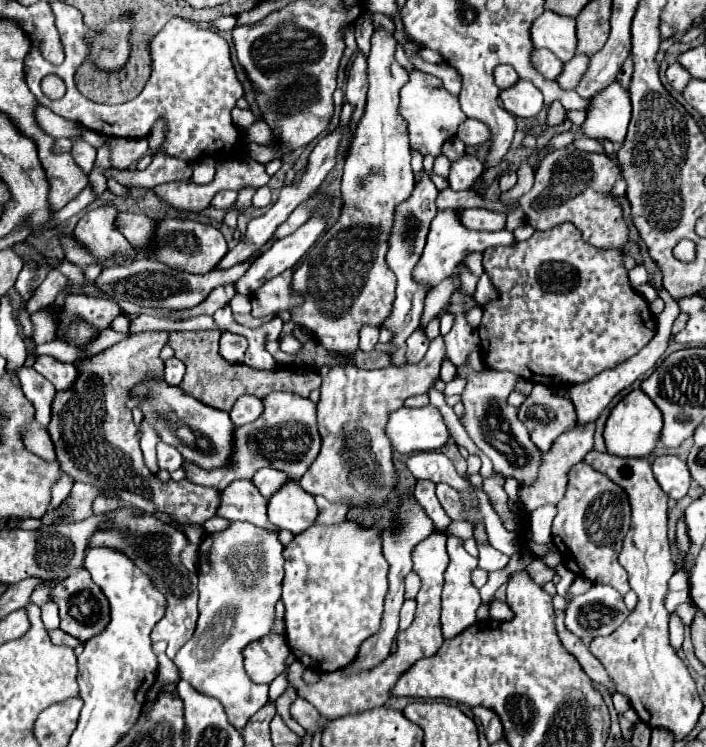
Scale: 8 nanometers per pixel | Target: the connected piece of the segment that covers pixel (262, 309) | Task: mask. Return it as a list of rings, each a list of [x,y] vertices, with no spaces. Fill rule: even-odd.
[[[293,270],[281,272],[279,276],[265,282],[257,292],[253,292],[251,316],[255,316],[255,318],[273,316],[279,310],[291,310],[293,306],[301,304],[301,298],[291,294],[291,290],[289,290],[291,274],[293,274]]]

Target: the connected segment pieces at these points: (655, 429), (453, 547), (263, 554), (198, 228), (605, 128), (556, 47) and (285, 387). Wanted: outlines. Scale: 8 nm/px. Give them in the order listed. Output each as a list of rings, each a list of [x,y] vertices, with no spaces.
[[[631,390],[623,400],[617,402],[617,406],[611,410],[611,414],[605,422],[603,438],[605,438],[607,452],[617,454],[617,456],[639,456],[639,458],[643,458],[649,452],[653,452],[655,442],[659,440],[661,426],[663,426],[661,412],[651,402],[651,398],[643,390]]]
[[[447,534],[447,552],[449,552],[449,566],[445,572],[445,588],[443,588],[443,610],[441,610],[441,624],[443,624],[443,636],[445,638],[453,638],[457,634],[461,634],[465,628],[469,628],[471,624],[477,622],[475,612],[481,604],[481,596],[479,590],[473,586],[471,582],[471,572],[477,568],[477,558],[469,556],[463,548],[463,540]]]
[[[233,522],[233,524],[231,524],[227,530],[223,530],[223,532],[207,534],[207,536],[203,538],[201,546],[199,546],[199,620],[197,620],[197,630],[195,630],[193,638],[177,652],[177,656],[175,656],[173,662],[177,664],[183,680],[187,680],[187,682],[189,682],[193,688],[197,688],[199,692],[207,692],[207,696],[215,696],[215,698],[223,704],[223,710],[227,712],[227,718],[231,720],[231,724],[233,724],[235,728],[243,728],[243,726],[247,724],[247,720],[249,720],[261,706],[265,706],[267,700],[269,700],[269,686],[267,686],[267,684],[253,684],[253,682],[249,680],[249,676],[245,674],[241,650],[243,650],[249,642],[253,642],[253,640],[257,640],[257,638],[261,638],[261,636],[265,636],[265,634],[271,632],[271,622],[273,622],[273,618],[275,618],[275,602],[277,602],[279,596],[281,596],[283,574],[285,574],[285,572],[283,572],[283,546],[281,546],[275,530],[259,528],[259,526],[253,526],[253,524],[247,524],[247,522]]]
[[[161,220],[157,224],[157,256],[155,260],[175,268],[175,270],[183,270],[183,272],[191,272],[191,274],[205,274],[207,270],[213,270],[213,266],[219,264],[219,260],[227,254],[227,242],[223,238],[223,234],[211,226],[211,224],[203,224],[203,222],[193,222],[193,220]]]
[[[615,82],[591,100],[583,132],[585,136],[595,140],[609,138],[615,144],[623,144],[629,120],[631,120],[629,94]]]
[[[545,10],[535,24],[531,24],[531,42],[535,48],[551,50],[561,62],[575,56],[575,20]]]
[[[197,330],[197,332],[171,332],[167,342],[175,350],[175,358],[179,358],[187,366],[187,372],[179,386],[189,396],[197,398],[207,406],[229,412],[235,400],[243,394],[253,394],[257,398],[263,398],[273,390],[281,390],[281,392],[293,392],[307,398],[311,390],[321,386],[321,376],[315,368],[279,366],[275,370],[257,370],[245,364],[227,362],[219,354],[219,338],[221,338],[219,330]]]

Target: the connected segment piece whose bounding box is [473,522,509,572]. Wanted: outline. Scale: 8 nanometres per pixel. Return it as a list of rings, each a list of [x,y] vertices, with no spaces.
[[[473,522],[473,538],[479,548],[479,568],[493,572],[493,570],[503,570],[509,564],[509,556],[501,554],[491,546],[483,522]]]

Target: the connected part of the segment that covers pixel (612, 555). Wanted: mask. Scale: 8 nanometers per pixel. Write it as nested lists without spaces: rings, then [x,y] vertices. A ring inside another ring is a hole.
[[[583,460],[571,468],[567,478],[567,492],[557,504],[557,516],[553,518],[553,542],[563,556],[563,564],[593,584],[609,584],[625,596],[631,588],[617,556],[631,524],[627,494]]]

